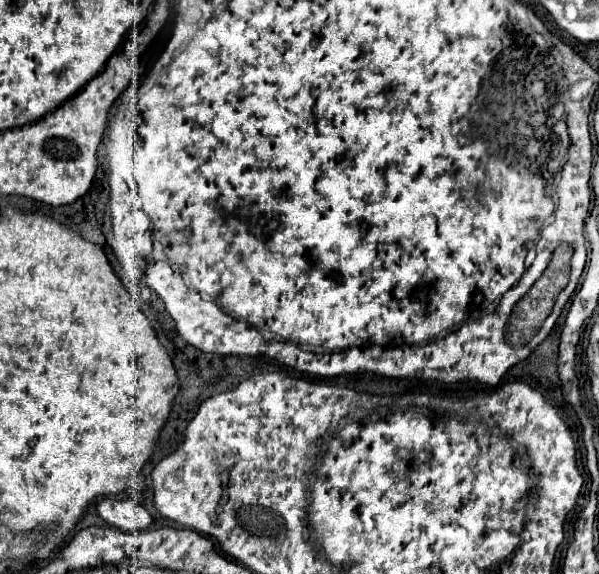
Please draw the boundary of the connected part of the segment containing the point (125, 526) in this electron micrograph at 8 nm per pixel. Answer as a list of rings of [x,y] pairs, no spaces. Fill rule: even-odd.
[[[102,498],[96,504],[96,510],[100,518],[104,518],[110,526],[116,526],[120,530],[146,530],[152,524],[150,512],[130,498]]]

